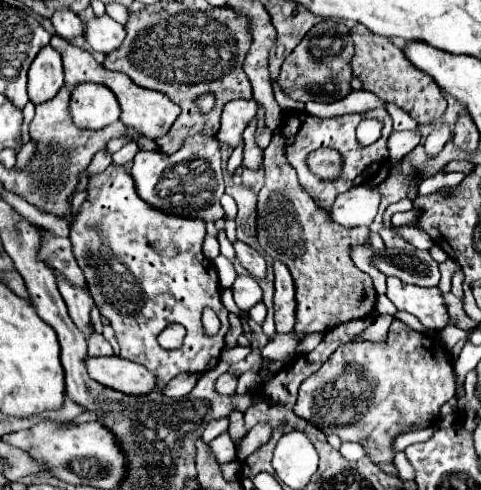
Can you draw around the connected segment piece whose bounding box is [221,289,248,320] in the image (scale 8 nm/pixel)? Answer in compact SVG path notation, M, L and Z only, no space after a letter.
M225 289L221 294L221 302L224 304L224 307L229 311L229 313L234 313L238 317L243 317L248 320L248 313L239 309L233 300L232 291Z

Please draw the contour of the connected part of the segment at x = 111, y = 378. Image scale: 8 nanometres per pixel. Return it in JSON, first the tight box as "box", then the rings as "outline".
{"box":[86,356,158,396],"outline":[[[108,356],[108,358],[88,358],[86,366],[92,380],[116,392],[130,396],[144,396],[158,390],[156,376],[142,364]]]}

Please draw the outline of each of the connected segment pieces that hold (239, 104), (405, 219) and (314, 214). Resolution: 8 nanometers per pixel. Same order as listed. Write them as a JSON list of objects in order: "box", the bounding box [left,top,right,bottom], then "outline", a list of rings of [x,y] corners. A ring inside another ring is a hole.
[{"box":[216,98,258,148],"outline":[[[254,98],[234,100],[234,102],[226,104],[224,112],[222,112],[222,126],[216,134],[216,138],[222,144],[236,148],[242,142],[242,132],[244,132],[246,124],[256,116],[256,110],[258,110],[258,102]]]},{"box":[392,210,418,226],"outline":[[[410,210],[410,212],[400,212],[400,214],[392,214],[392,226],[404,226],[404,224],[410,224],[412,220],[416,220],[418,212],[416,210]]]},{"box":[258,131,376,338],"outline":[[[281,131],[273,133],[270,146],[264,150],[264,186],[258,192],[258,240],[260,246],[278,262],[286,264],[292,274],[296,288],[296,338],[302,338],[312,332],[324,332],[338,324],[350,320],[362,320],[374,312],[376,290],[366,272],[356,268],[350,258],[350,248],[356,244],[364,244],[368,240],[368,228],[342,228],[334,224],[326,212],[322,212],[312,196],[300,186],[296,178],[296,170],[286,162],[286,137]]]}]

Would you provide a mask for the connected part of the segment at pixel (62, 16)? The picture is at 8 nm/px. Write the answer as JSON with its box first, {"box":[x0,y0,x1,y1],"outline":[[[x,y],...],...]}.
{"box":[50,10,82,40],"outline":[[[70,10],[54,12],[54,18],[50,18],[50,20],[52,20],[52,26],[58,36],[62,36],[66,40],[82,36],[82,20],[74,12],[70,12]]]}

